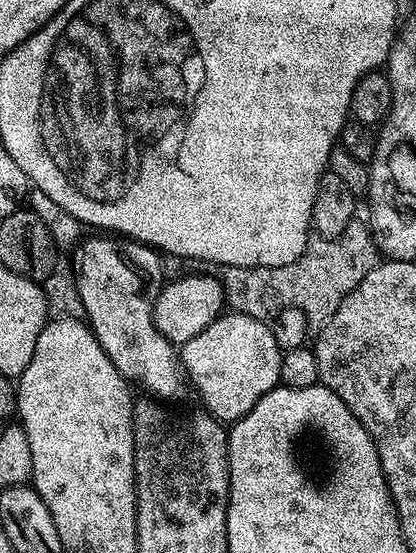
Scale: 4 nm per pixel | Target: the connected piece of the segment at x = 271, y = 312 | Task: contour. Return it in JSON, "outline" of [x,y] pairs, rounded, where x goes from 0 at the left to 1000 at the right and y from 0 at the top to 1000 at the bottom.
{"outline":[[[875,398],[834,403],[834,418],[798,432],[755,427],[733,448],[733,459],[690,483],[555,483],[534,479],[526,506],[541,521],[548,557],[603,577],[654,582],[690,555],[719,555],[738,570],[745,597],[774,595],[815,562],[825,541],[873,512],[882,490],[911,476],[906,438],[897,434],[889,409]]]}

